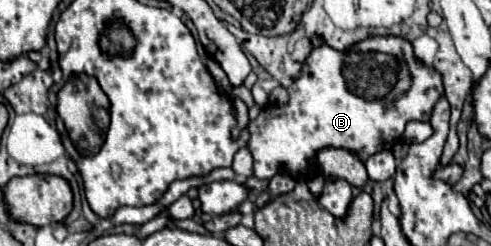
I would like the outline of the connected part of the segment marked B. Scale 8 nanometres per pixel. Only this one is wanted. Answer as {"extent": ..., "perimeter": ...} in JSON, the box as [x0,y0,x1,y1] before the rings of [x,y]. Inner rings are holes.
{"extent":[249,36,443,180],"perimeter":[[[369,36],[359,44],[339,52],[327,44],[317,46],[305,60],[301,76],[289,86],[289,100],[285,104],[267,106],[261,114],[249,122],[249,150],[253,154],[253,168],[257,178],[273,178],[279,172],[285,172],[293,178],[307,180],[319,172],[319,164],[315,154],[327,146],[339,146],[343,150],[351,150],[351,154],[359,154],[363,162],[385,150],[385,146],[393,146],[401,140],[407,122],[429,122],[431,110],[435,102],[443,96],[443,76],[433,68],[419,62],[413,54],[413,46],[409,40],[401,36]],[[401,54],[409,54],[409,72],[411,72],[411,88],[395,96],[397,84],[401,84]]]}

